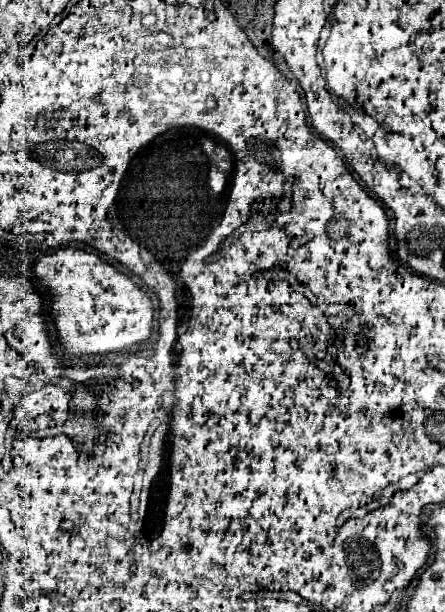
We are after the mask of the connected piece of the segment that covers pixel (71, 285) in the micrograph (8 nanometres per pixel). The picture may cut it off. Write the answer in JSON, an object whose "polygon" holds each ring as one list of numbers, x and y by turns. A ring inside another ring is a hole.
{"polygon":[[61,248,55,254,39,258,31,272,51,290,51,314,69,356,107,354,149,338,153,326,151,298,97,254]]}

